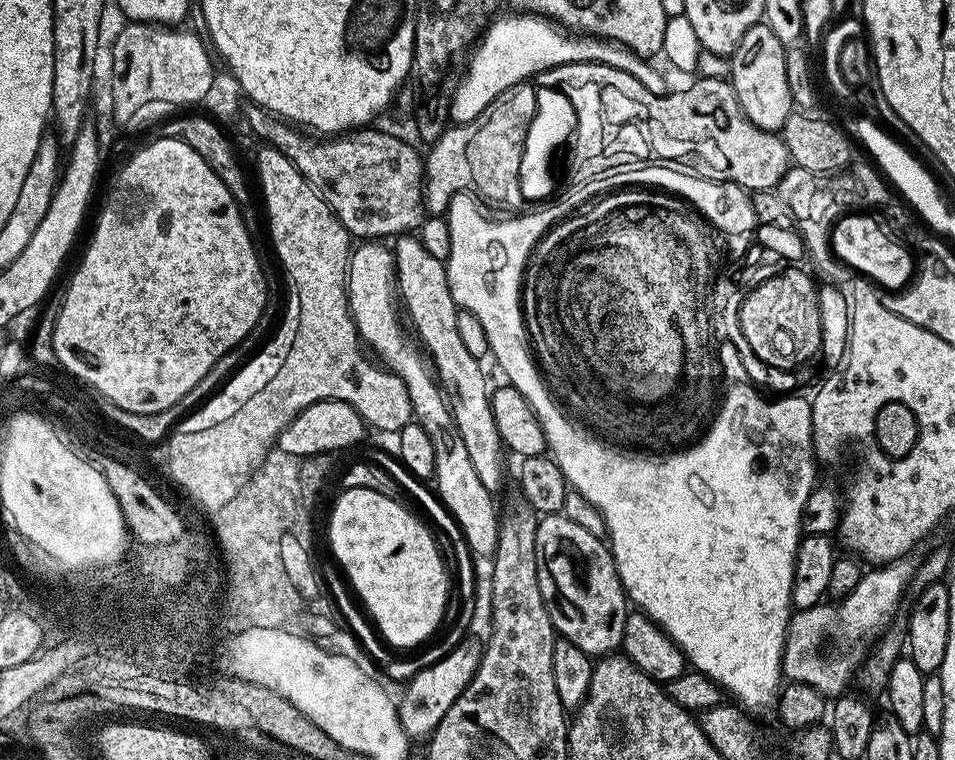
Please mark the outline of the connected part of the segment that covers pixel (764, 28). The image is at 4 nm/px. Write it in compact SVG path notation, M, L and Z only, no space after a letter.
M761 22L750 30L746 30L745 36L738 42L735 52L730 56L730 83L734 94L746 114L746 118L750 118L750 122L754 122L754 126L767 132L779 133L783 129L786 118L794 111L790 85L786 78L785 51L786 46L774 36L774 30L770 30L768 24Z

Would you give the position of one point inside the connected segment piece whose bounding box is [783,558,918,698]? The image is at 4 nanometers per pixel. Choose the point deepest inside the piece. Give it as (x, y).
(827, 643)

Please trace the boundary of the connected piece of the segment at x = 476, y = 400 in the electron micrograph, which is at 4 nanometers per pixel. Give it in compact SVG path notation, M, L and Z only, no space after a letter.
M401 235L396 242L396 283L403 311L406 316L408 311L408 316L416 327L415 335L434 369L434 376L445 397L451 401L456 429L458 434L462 434L462 443L470 453L470 463L474 465L482 486L486 486L486 490L493 494L499 493L499 488L504 484L506 449L494 426L488 376L480 369L481 361L476 360L470 350L466 350L462 338L458 335L458 309L450 294L445 261L434 258L434 254L430 254L430 250L426 250L426 246L422 246L422 242L415 235Z

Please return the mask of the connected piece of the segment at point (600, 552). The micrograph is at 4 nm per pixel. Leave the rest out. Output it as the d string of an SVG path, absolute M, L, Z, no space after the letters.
M541 515L536 526L536 557L538 558L538 586L542 590L542 602L546 602L546 610L550 614L550 622L553 628L563 639L574 642L578 650L582 650L586 655L593 658L603 658L615 653L623 642L623 627L626 626L630 613L630 601L624 594L624 587L618 578L618 570L612 561L612 553L605 541L601 537L590 534L589 530L584 530L577 522L571 521L566 515Z

